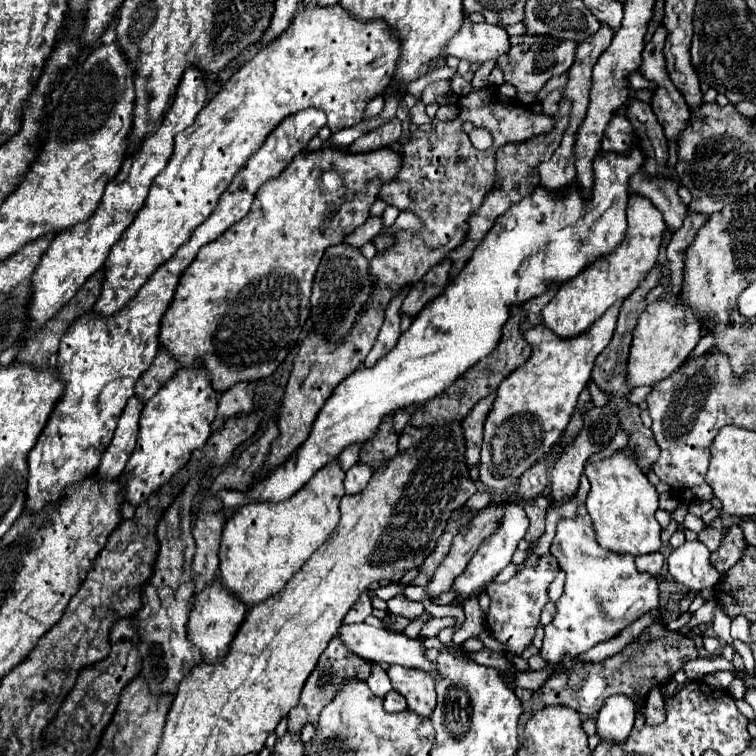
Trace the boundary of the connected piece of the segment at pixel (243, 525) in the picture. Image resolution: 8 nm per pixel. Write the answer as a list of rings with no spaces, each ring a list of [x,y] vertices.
[[[340,460],[328,462],[308,484],[284,502],[250,502],[240,506],[224,524],[220,546],[220,580],[244,604],[252,606],[280,592],[302,564],[334,532],[340,520],[338,504],[344,492]]]

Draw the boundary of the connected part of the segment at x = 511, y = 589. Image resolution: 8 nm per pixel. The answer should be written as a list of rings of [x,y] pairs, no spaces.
[[[546,554],[546,556],[538,558],[536,566],[524,566],[506,584],[488,584],[486,594],[492,600],[492,604],[486,612],[488,632],[492,634],[494,640],[498,640],[504,646],[504,656],[508,660],[520,656],[532,644],[536,626],[540,622],[540,612],[542,612],[544,604],[548,602],[548,586],[554,580],[558,570],[560,568],[558,568],[558,562],[554,560],[554,556]]]

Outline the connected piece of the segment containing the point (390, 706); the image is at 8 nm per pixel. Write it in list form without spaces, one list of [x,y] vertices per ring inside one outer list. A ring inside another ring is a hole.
[[[390,690],[388,694],[386,694],[386,698],[384,698],[384,706],[386,706],[386,710],[388,712],[402,712],[404,708],[406,708],[406,700],[404,700],[404,696],[402,694],[398,694],[396,690]]]

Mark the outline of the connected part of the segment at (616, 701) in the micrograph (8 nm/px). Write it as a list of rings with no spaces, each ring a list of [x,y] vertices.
[[[616,694],[606,698],[602,710],[598,712],[598,734],[602,740],[618,738],[620,742],[630,736],[634,726],[636,702],[628,696]]]

